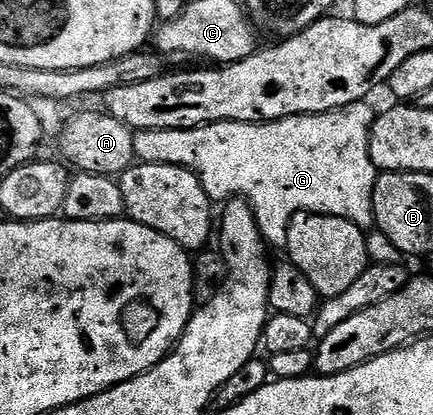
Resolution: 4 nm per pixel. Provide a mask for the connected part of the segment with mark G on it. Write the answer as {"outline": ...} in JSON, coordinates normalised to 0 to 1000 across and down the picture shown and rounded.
{"outline":[[[834,243],[811,248],[797,258],[783,258],[776,267],[755,267],[732,277],[672,277],[658,287],[644,287],[630,296],[480,296],[471,306],[450,306],[427,316],[316,316],[309,323],[309,369],[314,383],[328,393],[381,393],[383,398],[411,398],[413,402],[434,402],[462,424],[467,446],[476,455],[483,480],[492,484],[524,484],[538,475],[573,482],[582,496],[587,523],[596,533],[596,552],[610,566],[610,583],[621,598],[647,600],[663,598],[665,590],[665,545],[670,533],[691,508],[707,508],[725,518],[769,518],[806,528],[811,537],[824,537],[836,552],[850,552],[864,537],[864,446],[873,405],[859,393],[855,378],[855,320],[861,301],[868,299],[871,270],[859,267],[857,246]]]}

